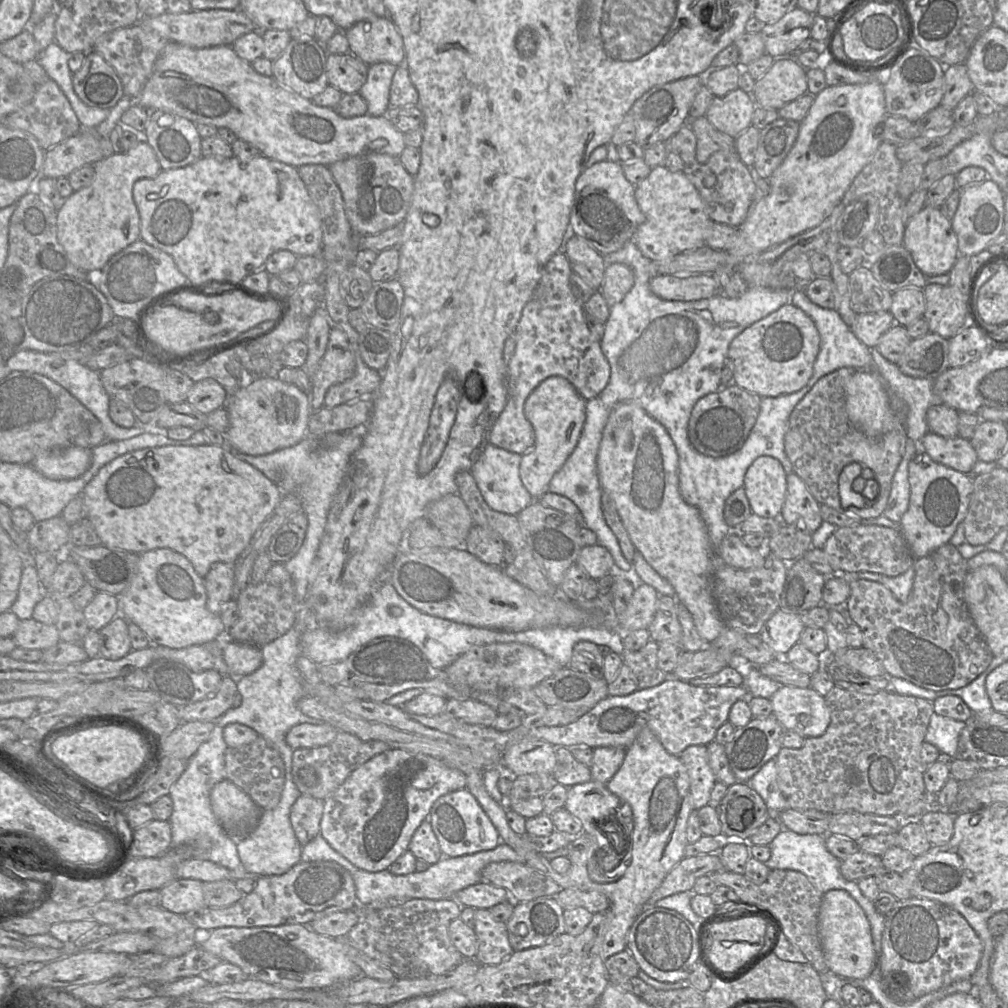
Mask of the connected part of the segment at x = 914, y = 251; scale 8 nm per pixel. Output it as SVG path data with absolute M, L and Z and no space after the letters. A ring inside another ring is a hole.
M924 206L912 216L905 227L903 246L909 251L915 265L926 276L948 274L958 257L958 240L949 220L940 208Z

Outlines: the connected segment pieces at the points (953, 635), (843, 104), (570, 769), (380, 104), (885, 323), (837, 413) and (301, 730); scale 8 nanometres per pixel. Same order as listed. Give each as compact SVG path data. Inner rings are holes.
M946 543L928 555L917 558L913 564L915 570L915 577L913 582L912 592L906 602L898 601L892 592L884 585L878 582L855 579L850 582L850 596L846 601L846 608L850 614L851 619L857 624L863 633L862 647L872 651L875 656L881 661L884 666L887 677L898 677L909 681L916 686L933 690L942 691L948 689L962 688L973 680L975 680L981 673L983 673L990 665L994 655L984 640L982 634L976 627L964 598L964 581L968 573L967 560L964 559L958 551L958 548L950 543Z
M881 80L866 84L826 86L814 96L808 114L800 122L795 144L782 164L767 179L770 185L769 194L760 200L753 201L746 219L738 227L740 236L737 244L727 250L727 262L711 274L719 283L720 292L732 299L741 297L749 287L737 272L738 265L796 235L815 228L831 214L833 208L841 203L842 197L855 177L868 164L880 146L882 125L887 115Z
M555 748L556 766L554 768L553 778L556 783L569 788L592 780L590 767L576 760L568 748Z
M388 62L369 65L367 80L358 91L367 103L367 114L382 116L389 108L390 86L396 69L396 65Z
M889 311L858 314L850 327L853 334L868 348L875 348L881 335L895 323Z
M840 368L821 377L792 411L785 434L785 452L792 463L793 472L806 484L821 505L827 505L848 516L862 519L883 514L890 495L894 473L905 451L906 430L895 416L895 426L880 438L870 438L854 428L845 406L845 383L856 368ZM857 462L874 473L879 493L871 506L857 508L843 506L839 497L838 478L842 469Z
M302 723L293 726L286 734L286 743L294 750L325 746L332 742L339 731L328 723Z

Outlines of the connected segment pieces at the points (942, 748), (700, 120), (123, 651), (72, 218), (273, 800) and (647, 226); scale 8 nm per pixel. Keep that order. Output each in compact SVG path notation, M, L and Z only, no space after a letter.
M934 713L926 732L925 742L933 744L941 753L954 759L958 754L958 741L966 722L954 720Z
M705 115L694 119L689 118L686 124L696 136L696 158L699 163L706 163L717 151L736 152L735 138L718 131Z
M117 615L108 625L99 630L99 634L99 656L108 660L117 660L132 651L128 621L122 615Z
M140 140L126 153L114 153L92 164L95 176L89 186L74 191L57 211L57 239L71 262L86 272L101 270L117 253L140 238L140 215L133 199L134 183L142 178L154 178L162 170L160 162L145 141Z
M262 736L249 744L228 747L224 755L225 779L243 790L262 810L275 808L280 800L285 782L285 766L274 743Z
M665 165L653 167L650 174L635 186L635 199L645 216L645 221L640 224L633 237L633 241L643 256L652 261L664 261L683 253L684 251L702 247L705 244L707 229L715 223L707 212L705 204L686 175L681 172L671 172Z

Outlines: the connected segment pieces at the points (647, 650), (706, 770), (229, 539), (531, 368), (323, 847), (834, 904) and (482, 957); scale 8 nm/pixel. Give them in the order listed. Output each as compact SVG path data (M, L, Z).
M654 640L638 651L625 651L621 655L624 665L627 665L637 678L638 690L657 686L668 678L657 664L659 643Z
M692 745L679 755L690 779L692 810L708 805L710 794L717 780L710 768L706 745Z
M213 444L148 447L125 453L103 466L82 492L86 517L103 546L139 555L169 548L185 556L202 578L214 563L237 561L282 496L275 482L233 455L228 445Z
M564 252L555 253L542 270L541 279L530 300L523 308L521 318L514 331L515 351L507 364L507 402L495 421L489 442L499 448L520 455L531 450L535 444L535 432L524 413L524 404L532 391L545 379L561 376L567 379L585 399L596 397L607 386L610 378L610 365L605 358L600 341L587 326L583 305L577 302L570 286L573 270Z
M319 834L306 845L301 847L301 861L333 861L341 865L351 874L354 880L358 903L357 906L368 910L376 910L389 906L390 904L398 904L409 899L449 899L459 890L481 882L482 870L488 864L502 861L524 863L524 858L512 847L500 842L499 845L492 850L458 857L443 856L443 858L441 858L437 863L430 865L423 872L414 871L407 875L394 875L389 872L388 869L379 872L368 872L354 866L345 857L335 851Z
M833 889L822 896L818 914L818 932L828 969L846 979L867 978L873 971L877 954L870 922L858 902L845 890Z
M475 909L474 931L478 940L474 959L480 965L497 965L512 954L506 923L494 919L489 909Z

